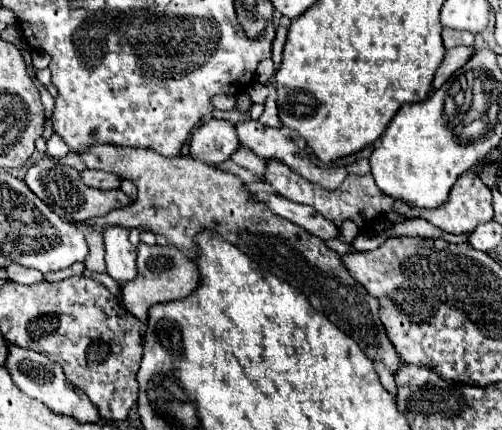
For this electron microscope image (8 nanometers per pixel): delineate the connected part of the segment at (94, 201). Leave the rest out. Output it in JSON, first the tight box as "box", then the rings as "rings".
{"box":[24,154,132,222],"rings":[[[42,154],[40,160],[36,160],[26,176],[24,176],[26,186],[38,196],[42,198],[42,202],[54,210],[54,214],[58,214],[62,220],[70,220],[70,222],[84,222],[88,218],[96,218],[96,216],[104,216],[114,208],[122,208],[128,206],[132,200],[122,192],[122,190],[98,190],[98,188],[90,188],[82,182],[78,170],[60,164],[56,158]]]}

